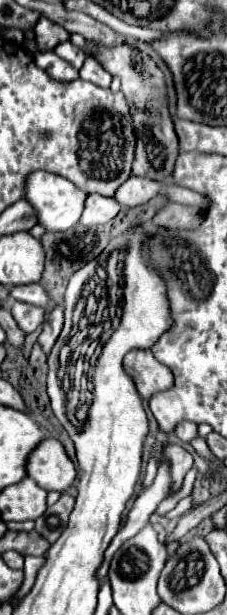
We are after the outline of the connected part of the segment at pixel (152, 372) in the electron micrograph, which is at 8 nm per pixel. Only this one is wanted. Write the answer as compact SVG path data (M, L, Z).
M131 351L125 357L125 369L133 377L143 399L151 399L151 395L173 387L171 369L159 363L151 351Z

